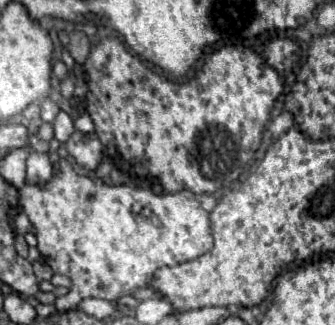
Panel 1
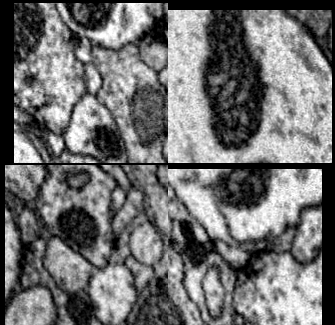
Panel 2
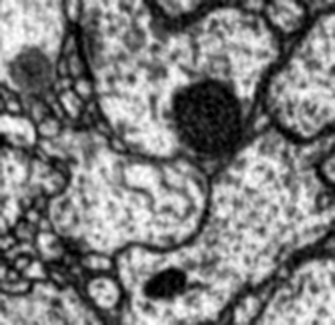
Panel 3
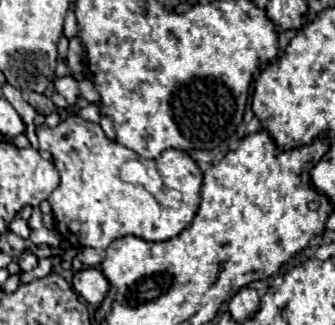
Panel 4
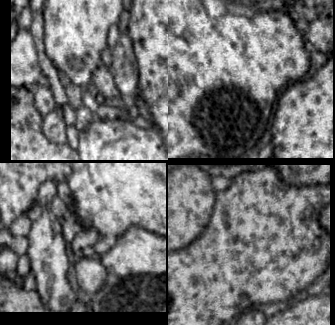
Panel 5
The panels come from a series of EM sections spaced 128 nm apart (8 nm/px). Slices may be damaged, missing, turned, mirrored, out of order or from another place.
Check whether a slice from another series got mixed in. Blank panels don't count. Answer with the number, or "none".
2

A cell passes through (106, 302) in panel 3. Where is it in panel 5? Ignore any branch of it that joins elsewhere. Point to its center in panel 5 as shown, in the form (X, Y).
(91, 275)

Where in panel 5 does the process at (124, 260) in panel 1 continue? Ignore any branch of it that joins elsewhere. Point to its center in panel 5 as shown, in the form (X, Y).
(120, 181)

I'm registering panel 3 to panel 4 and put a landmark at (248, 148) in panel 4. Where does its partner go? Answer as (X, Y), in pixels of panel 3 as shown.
(250, 151)

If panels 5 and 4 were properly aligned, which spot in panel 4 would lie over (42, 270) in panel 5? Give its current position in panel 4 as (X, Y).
(31, 282)

